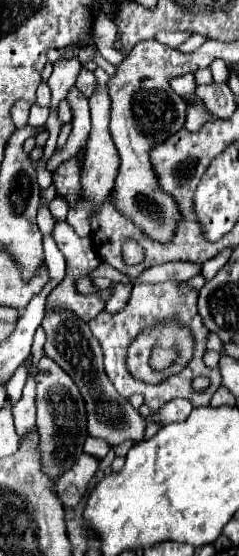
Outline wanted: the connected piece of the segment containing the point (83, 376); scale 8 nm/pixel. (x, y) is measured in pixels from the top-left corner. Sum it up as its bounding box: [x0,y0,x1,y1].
[41,309,147,447]

